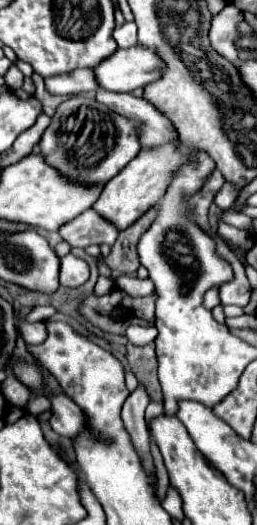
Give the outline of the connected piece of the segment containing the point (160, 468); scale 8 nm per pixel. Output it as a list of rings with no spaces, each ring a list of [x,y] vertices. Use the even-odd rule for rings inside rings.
[[[150,442],[150,450],[154,461],[157,476],[157,496],[160,500],[164,500],[164,496],[168,494],[169,477],[167,469],[164,465],[163,457],[156,443]]]

